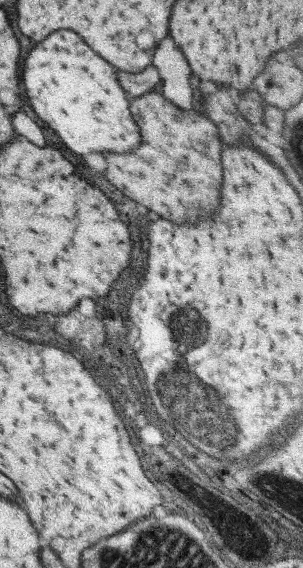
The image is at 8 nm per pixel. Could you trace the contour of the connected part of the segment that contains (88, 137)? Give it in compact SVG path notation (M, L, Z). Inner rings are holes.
M54 31L50 37L40 41L22 63L22 85L26 89L26 97L40 119L44 119L50 129L54 129L62 143L70 147L74 153L128 153L140 145L140 131L132 119L128 109L126 93L122 91L118 79L114 81L114 67L108 61L102 61L74 31Z

